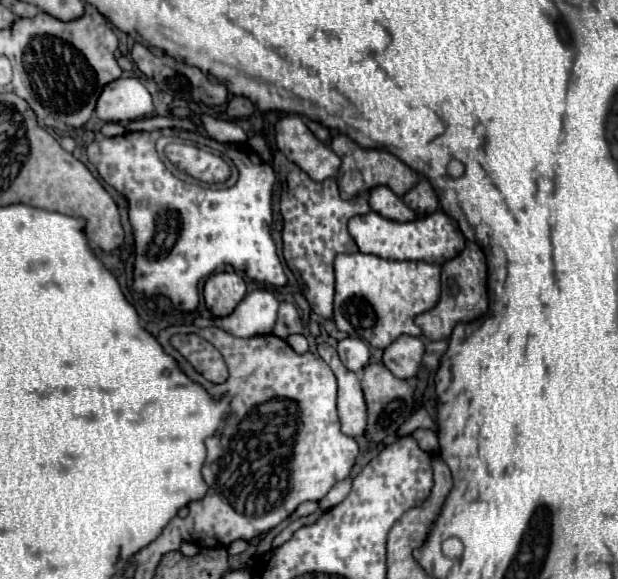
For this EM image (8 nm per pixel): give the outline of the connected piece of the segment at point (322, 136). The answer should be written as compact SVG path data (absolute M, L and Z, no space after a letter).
M302 118L304 122L306 122L306 126L310 128L310 132L318 138L318 140L322 140L322 142L328 142L328 138L330 138L330 132L328 132L328 128L326 126L322 126L322 124L318 124L318 122L312 122L312 120L308 120L308 118Z

